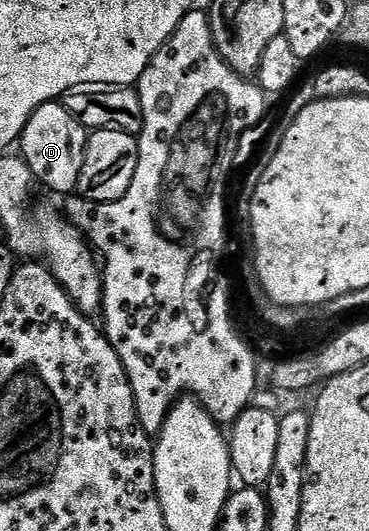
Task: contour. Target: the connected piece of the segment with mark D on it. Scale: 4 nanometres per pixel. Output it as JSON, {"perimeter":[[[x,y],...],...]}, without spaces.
{"perimeter":[[[50,101],[28,119],[20,138],[20,156],[39,186],[47,185],[54,193],[70,195],[77,190],[80,171],[84,167],[87,136],[86,126],[66,110],[65,104]]]}

